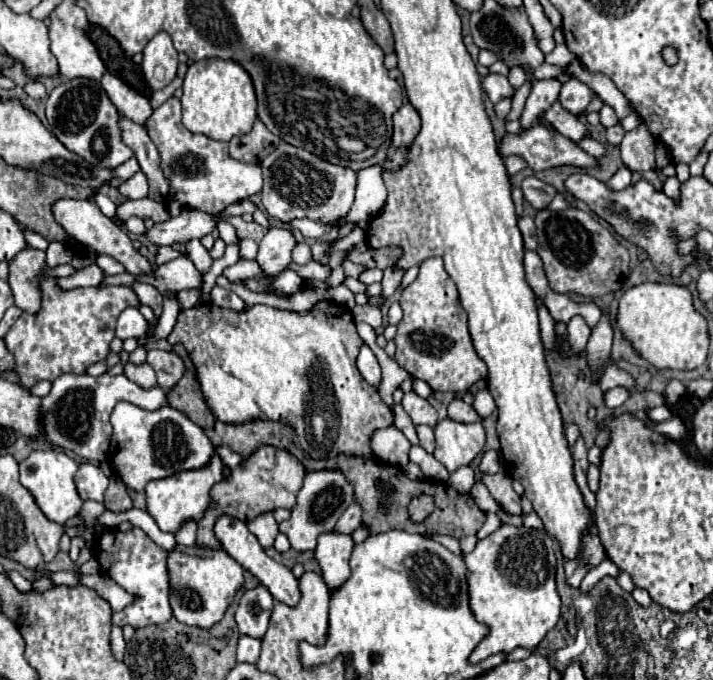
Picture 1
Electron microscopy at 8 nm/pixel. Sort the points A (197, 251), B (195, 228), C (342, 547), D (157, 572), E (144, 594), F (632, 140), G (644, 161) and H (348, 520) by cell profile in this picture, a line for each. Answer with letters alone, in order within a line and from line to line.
A
B
C
D E
F G
H

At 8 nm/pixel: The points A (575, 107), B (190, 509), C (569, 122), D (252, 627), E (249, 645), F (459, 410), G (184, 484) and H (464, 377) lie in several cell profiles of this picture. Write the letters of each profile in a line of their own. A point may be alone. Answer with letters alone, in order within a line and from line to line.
A
B G
C
D
E
F
H

